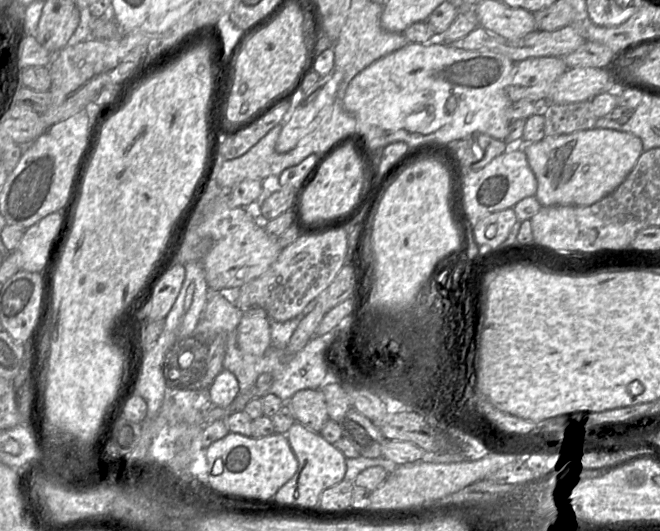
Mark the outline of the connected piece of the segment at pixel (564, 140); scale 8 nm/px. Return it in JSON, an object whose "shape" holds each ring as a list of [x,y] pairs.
{"shape":[[[602,128],[580,130],[559,136],[545,136],[541,141],[532,144],[526,144],[522,148],[526,154],[528,164],[537,180],[537,191],[535,198],[541,204],[541,206],[589,206],[598,202],[605,196],[612,193],[626,179],[643,152],[642,141],[634,134]]]}

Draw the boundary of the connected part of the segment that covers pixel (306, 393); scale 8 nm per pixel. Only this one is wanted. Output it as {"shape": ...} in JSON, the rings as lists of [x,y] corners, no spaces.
{"shape":[[[300,390],[284,404],[289,405],[296,422],[314,433],[320,433],[329,420],[325,398],[321,390]]]}

